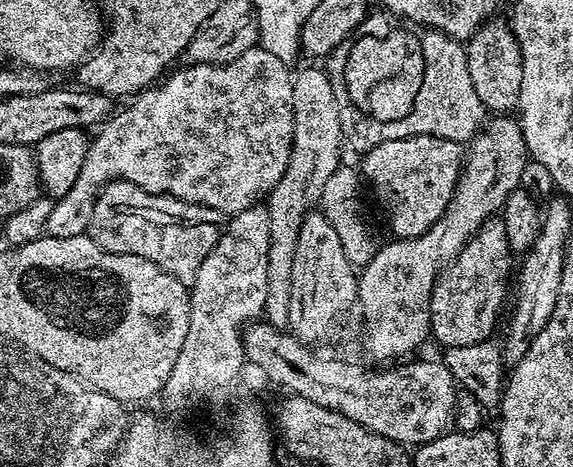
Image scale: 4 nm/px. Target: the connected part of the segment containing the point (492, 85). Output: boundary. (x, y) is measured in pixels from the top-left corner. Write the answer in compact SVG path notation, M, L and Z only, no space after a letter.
M492 17L485 21L467 40L470 81L474 81L474 93L482 101L485 112L512 113L517 110L522 89L522 53L507 18Z

